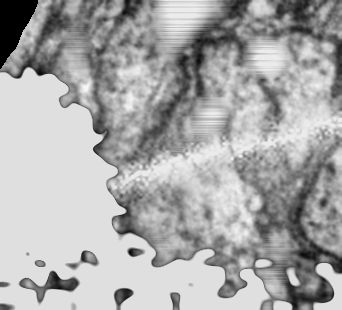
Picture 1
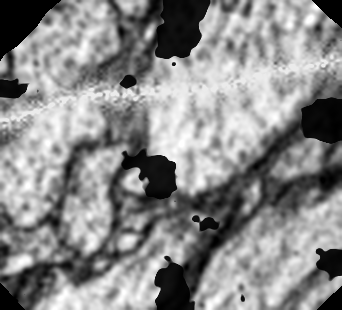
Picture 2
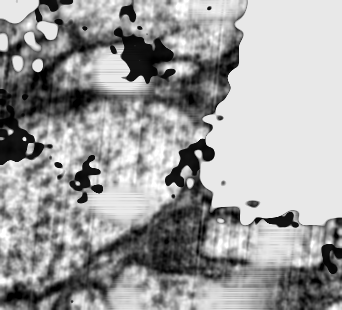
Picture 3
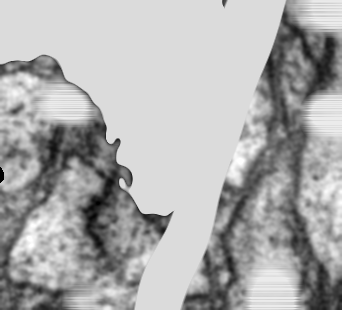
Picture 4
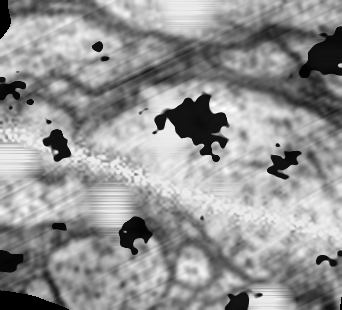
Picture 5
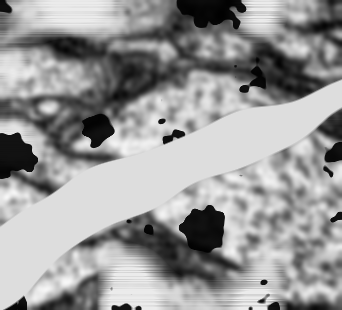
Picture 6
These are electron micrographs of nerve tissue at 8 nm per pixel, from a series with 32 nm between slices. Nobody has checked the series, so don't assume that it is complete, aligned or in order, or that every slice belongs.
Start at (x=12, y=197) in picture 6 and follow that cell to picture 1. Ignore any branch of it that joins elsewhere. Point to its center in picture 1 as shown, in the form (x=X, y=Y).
(x=300, y=70)

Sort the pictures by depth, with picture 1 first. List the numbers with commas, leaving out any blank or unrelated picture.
1, 4, 5, 2, 6, 3

